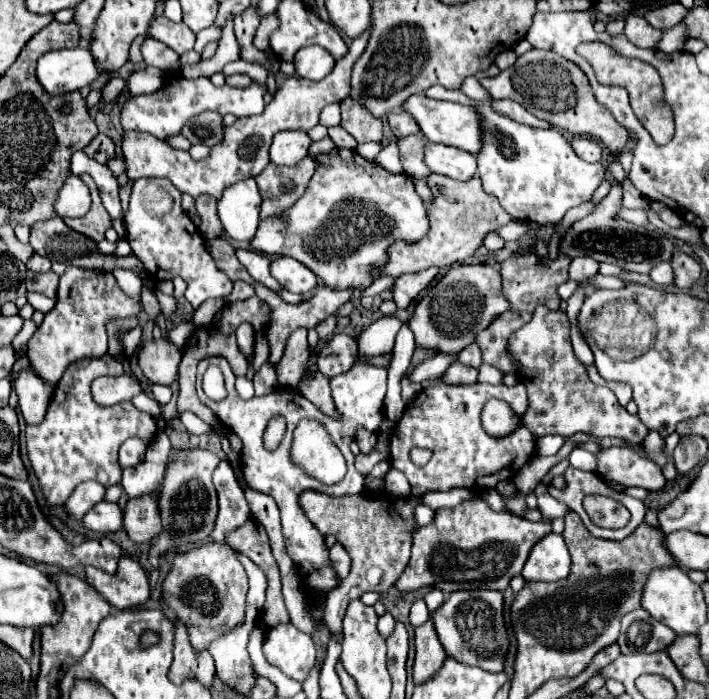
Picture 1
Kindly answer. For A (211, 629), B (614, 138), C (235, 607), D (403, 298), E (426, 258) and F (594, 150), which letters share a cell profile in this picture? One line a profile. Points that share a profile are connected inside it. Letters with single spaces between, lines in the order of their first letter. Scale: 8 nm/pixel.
A C
B
D
E
F

